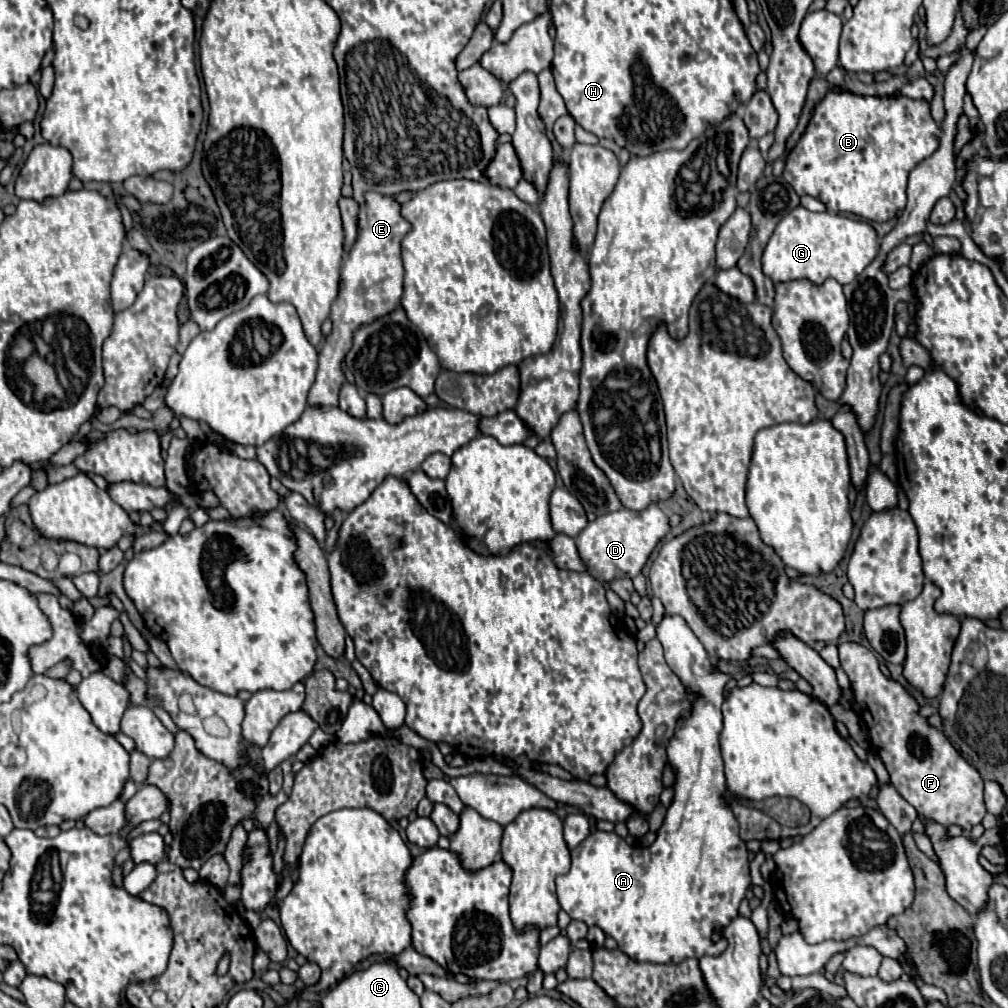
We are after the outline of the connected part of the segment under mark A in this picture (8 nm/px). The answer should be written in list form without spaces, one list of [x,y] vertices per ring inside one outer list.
[[[664,615],[656,625],[656,637],[664,647],[668,665],[682,677],[682,683],[700,693],[694,703],[694,713],[678,723],[678,733],[668,745],[668,759],[676,769],[674,801],[666,811],[664,825],[658,831],[656,841],[648,849],[638,847],[620,847],[624,843],[616,833],[594,831],[578,849],[572,849],[572,867],[566,875],[556,879],[558,903],[572,917],[580,919],[586,925],[598,925],[606,935],[612,935],[618,941],[618,947],[634,957],[636,961],[648,963],[670,963],[682,961],[688,957],[700,959],[702,955],[718,955],[726,949],[726,941],[712,943],[712,931],[728,925],[738,915],[738,905],[750,887],[748,871],[748,849],[746,843],[738,837],[738,823],[726,805],[722,805],[724,785],[724,765],[718,745],[718,733],[722,729],[722,689],[730,675],[714,671],[714,665],[708,659],[698,637],[678,615]]]

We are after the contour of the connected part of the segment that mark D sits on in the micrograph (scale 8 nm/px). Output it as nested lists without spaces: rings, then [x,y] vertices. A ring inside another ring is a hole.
[[[652,503],[650,507],[642,511],[628,511],[626,507],[600,515],[598,519],[590,521],[582,535],[576,537],[576,547],[580,557],[588,565],[588,573],[592,577],[598,577],[600,581],[612,581],[616,577],[630,577],[634,579],[644,563],[648,561],[650,553],[658,545],[658,541],[670,531],[668,515],[658,507],[658,503]]]

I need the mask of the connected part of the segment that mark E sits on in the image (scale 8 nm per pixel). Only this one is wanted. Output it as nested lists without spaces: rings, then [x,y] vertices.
[[[366,193],[366,205],[360,207],[360,233],[352,249],[344,259],[344,269],[340,271],[342,289],[332,305],[332,335],[324,341],[318,359],[318,371],[314,387],[308,395],[310,407],[338,407],[338,391],[344,381],[340,363],[350,347],[352,333],[358,325],[370,323],[386,313],[390,313],[400,303],[402,295],[402,261],[400,261],[400,241],[410,231],[410,223],[402,219],[400,205],[394,197],[378,197],[378,193]]]

